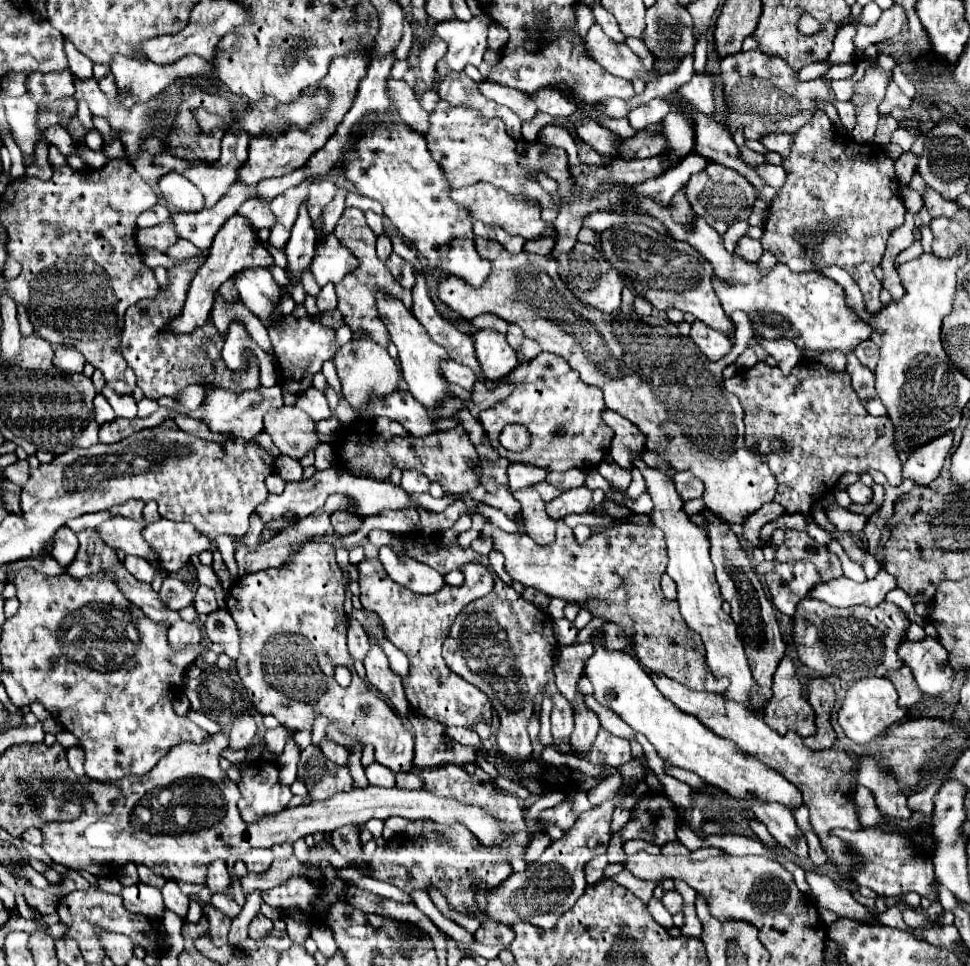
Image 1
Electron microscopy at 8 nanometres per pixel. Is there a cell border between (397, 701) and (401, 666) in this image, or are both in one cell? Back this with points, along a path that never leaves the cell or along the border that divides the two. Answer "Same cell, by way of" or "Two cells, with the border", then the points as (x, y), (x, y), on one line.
Two cells, with the border (376, 641), (377, 644), (382, 648), (382, 651), (384, 651), (384, 653), (386, 654), (386, 657), (389, 659), (390, 667), (401, 678), (403, 678)

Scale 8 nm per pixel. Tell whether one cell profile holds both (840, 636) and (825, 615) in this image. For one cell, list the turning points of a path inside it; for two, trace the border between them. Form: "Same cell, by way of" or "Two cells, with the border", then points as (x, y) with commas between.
Same cell, by way of (835, 625)

